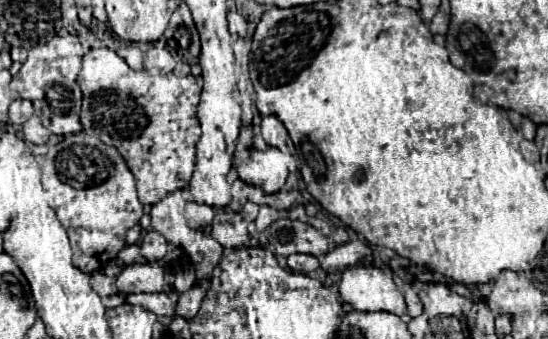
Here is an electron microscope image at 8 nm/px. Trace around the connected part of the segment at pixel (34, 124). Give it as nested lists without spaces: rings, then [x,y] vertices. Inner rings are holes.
[[[32,115],[30,121],[26,121],[26,125],[24,125],[24,137],[32,145],[44,145],[50,137],[50,131],[40,123],[38,115]]]

